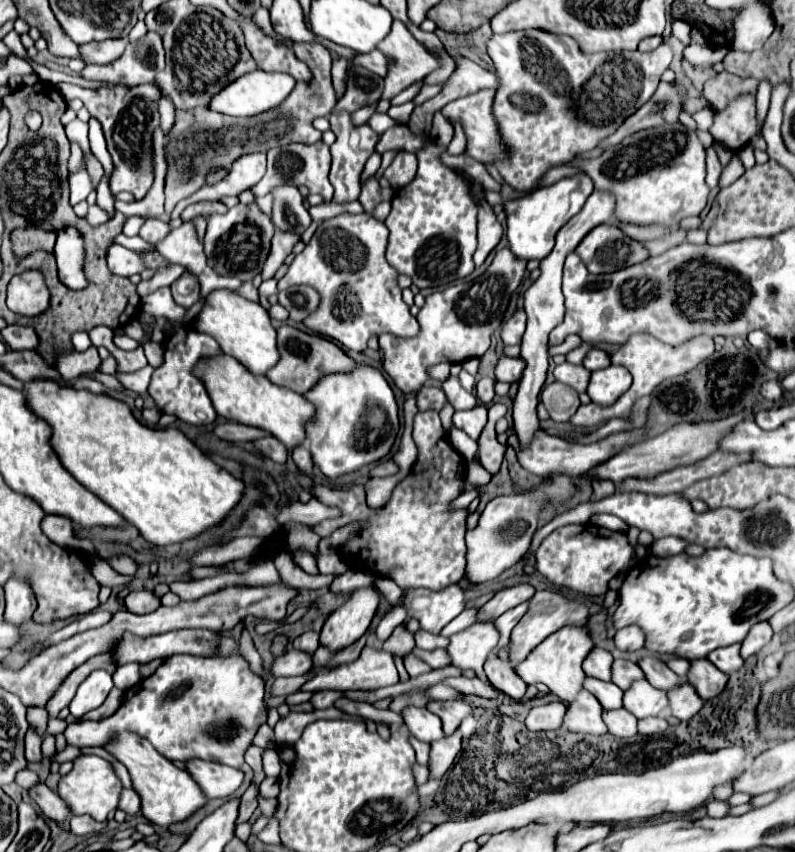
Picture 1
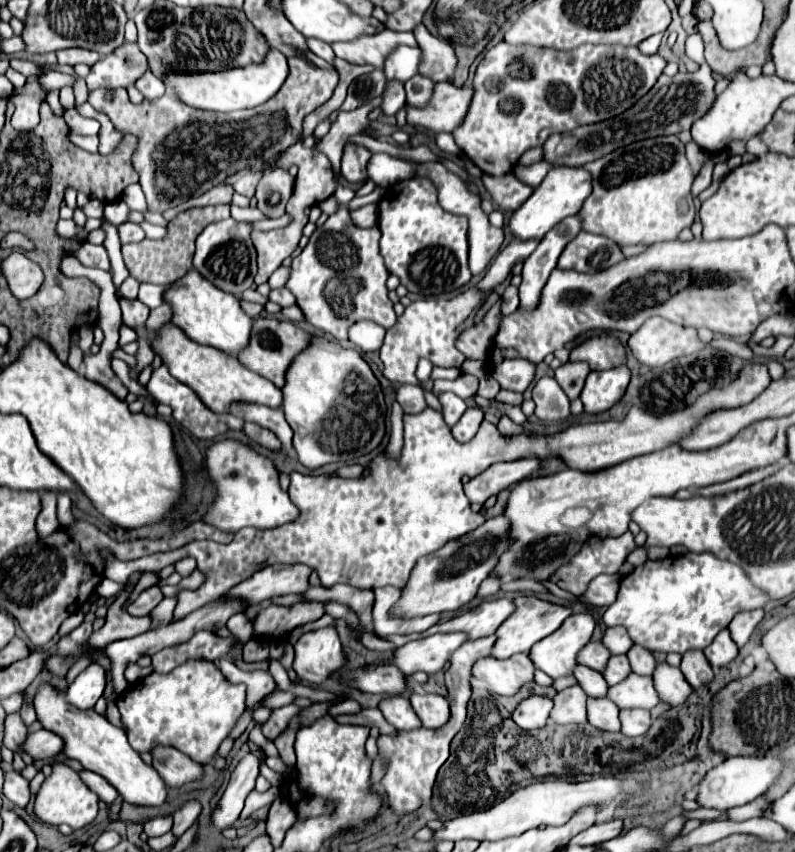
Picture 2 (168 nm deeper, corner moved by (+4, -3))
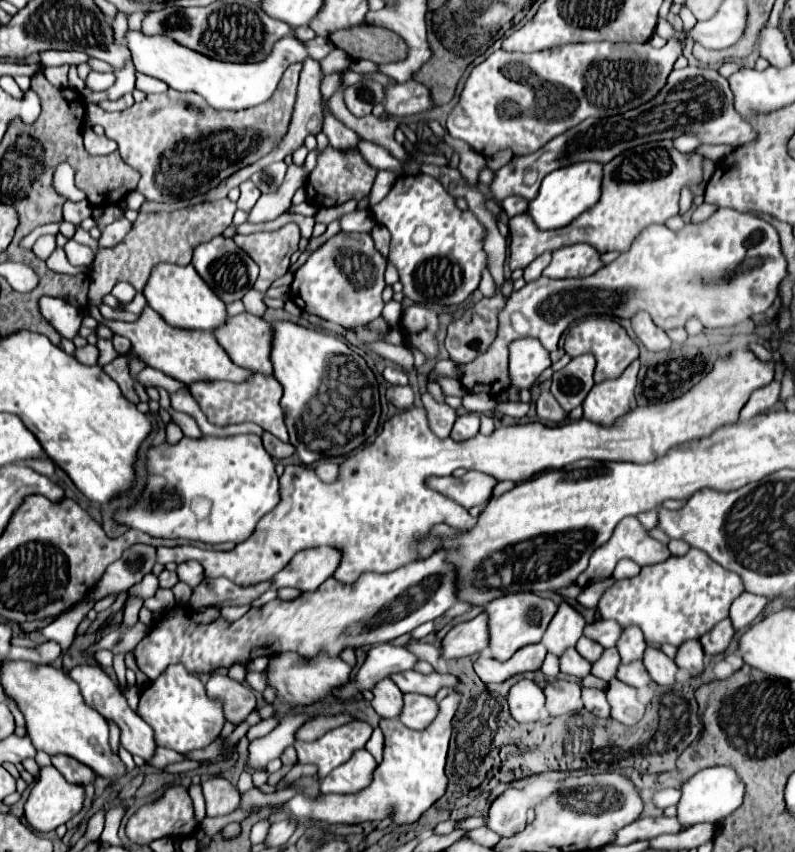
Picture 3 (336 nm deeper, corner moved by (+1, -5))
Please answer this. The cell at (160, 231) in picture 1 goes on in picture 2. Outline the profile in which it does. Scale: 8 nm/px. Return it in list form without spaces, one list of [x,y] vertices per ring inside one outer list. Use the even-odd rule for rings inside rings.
[[[122,223],[118,225],[118,235],[122,243],[132,243],[132,241],[142,241],[144,239],[144,231],[140,229],[140,225],[136,223]]]

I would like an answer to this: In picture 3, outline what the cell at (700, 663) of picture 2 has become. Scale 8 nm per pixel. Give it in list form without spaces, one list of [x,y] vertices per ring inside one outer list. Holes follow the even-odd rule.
[[[699,641],[683,643],[677,649],[675,663],[677,663],[677,667],[689,671],[693,677],[701,675],[705,671],[705,655],[703,655],[703,649],[701,649],[701,643]]]

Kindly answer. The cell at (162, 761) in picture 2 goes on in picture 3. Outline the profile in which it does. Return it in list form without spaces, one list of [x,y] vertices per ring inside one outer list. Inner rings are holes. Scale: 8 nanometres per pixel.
[[[79,665],[75,667],[69,677],[79,685],[81,695],[85,699],[85,703],[89,703],[91,709],[99,711],[101,715],[105,715],[109,721],[115,721],[120,729],[120,743],[131,753],[131,755],[139,755],[145,761],[151,761],[157,749],[155,737],[153,737],[153,729],[127,705],[127,699],[121,695],[119,687],[109,679],[109,675],[99,667],[99,665]]]

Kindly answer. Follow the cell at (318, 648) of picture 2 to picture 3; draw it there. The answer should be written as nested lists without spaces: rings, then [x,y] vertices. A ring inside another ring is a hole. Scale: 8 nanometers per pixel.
[[[319,651],[315,657],[305,659],[297,653],[283,653],[277,659],[269,659],[269,685],[277,687],[277,697],[283,703],[303,703],[311,705],[331,693],[333,687],[339,687],[349,681],[351,665],[345,663],[339,655],[329,655],[327,651]]]

